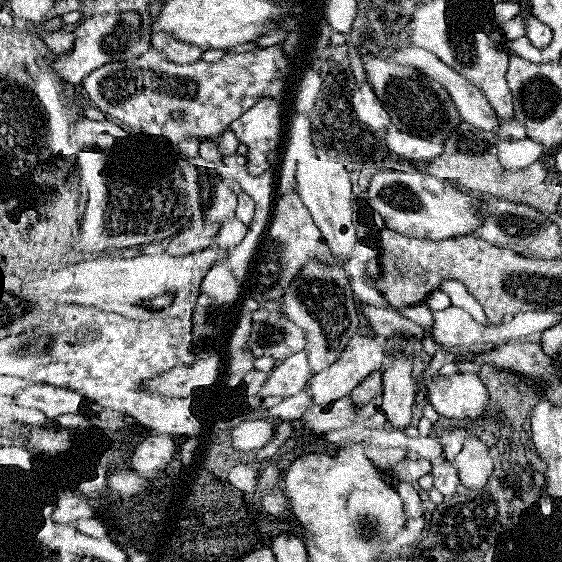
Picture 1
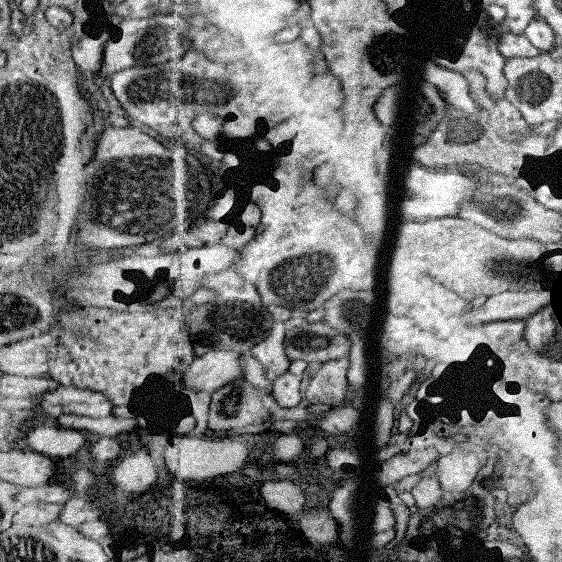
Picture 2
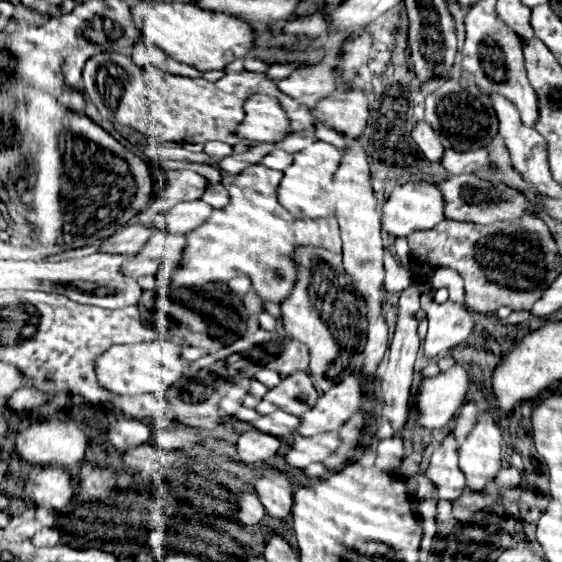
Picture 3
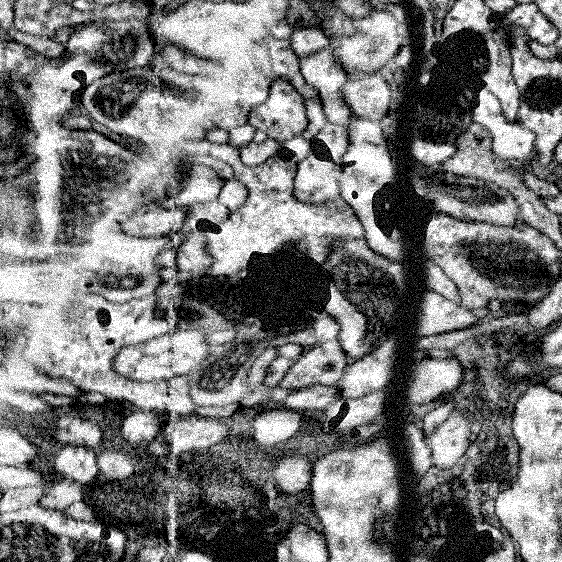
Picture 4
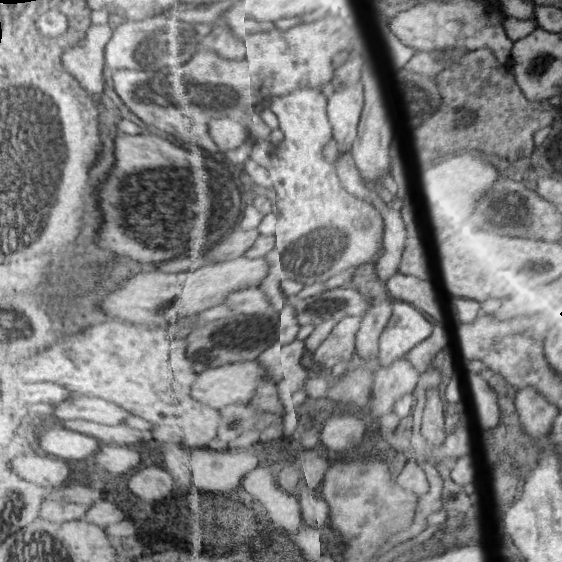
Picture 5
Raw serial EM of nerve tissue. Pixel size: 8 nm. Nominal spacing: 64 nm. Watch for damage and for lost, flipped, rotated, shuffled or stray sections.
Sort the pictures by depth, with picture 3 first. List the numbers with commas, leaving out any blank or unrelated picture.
3, 4, 1, 2, 5

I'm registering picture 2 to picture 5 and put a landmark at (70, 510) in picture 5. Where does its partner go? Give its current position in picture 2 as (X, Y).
(55, 509)

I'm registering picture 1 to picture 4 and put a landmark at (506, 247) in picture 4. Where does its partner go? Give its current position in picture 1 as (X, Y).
(530, 269)

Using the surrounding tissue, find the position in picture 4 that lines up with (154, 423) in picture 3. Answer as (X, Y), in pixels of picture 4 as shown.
(166, 415)

